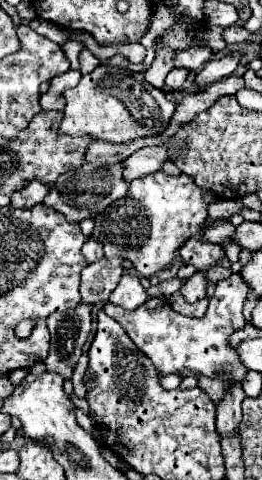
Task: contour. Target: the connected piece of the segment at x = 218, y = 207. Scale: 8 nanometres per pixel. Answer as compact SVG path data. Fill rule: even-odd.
M212 201L208 205L208 218L211 220L227 220L239 213L244 207L242 201Z

